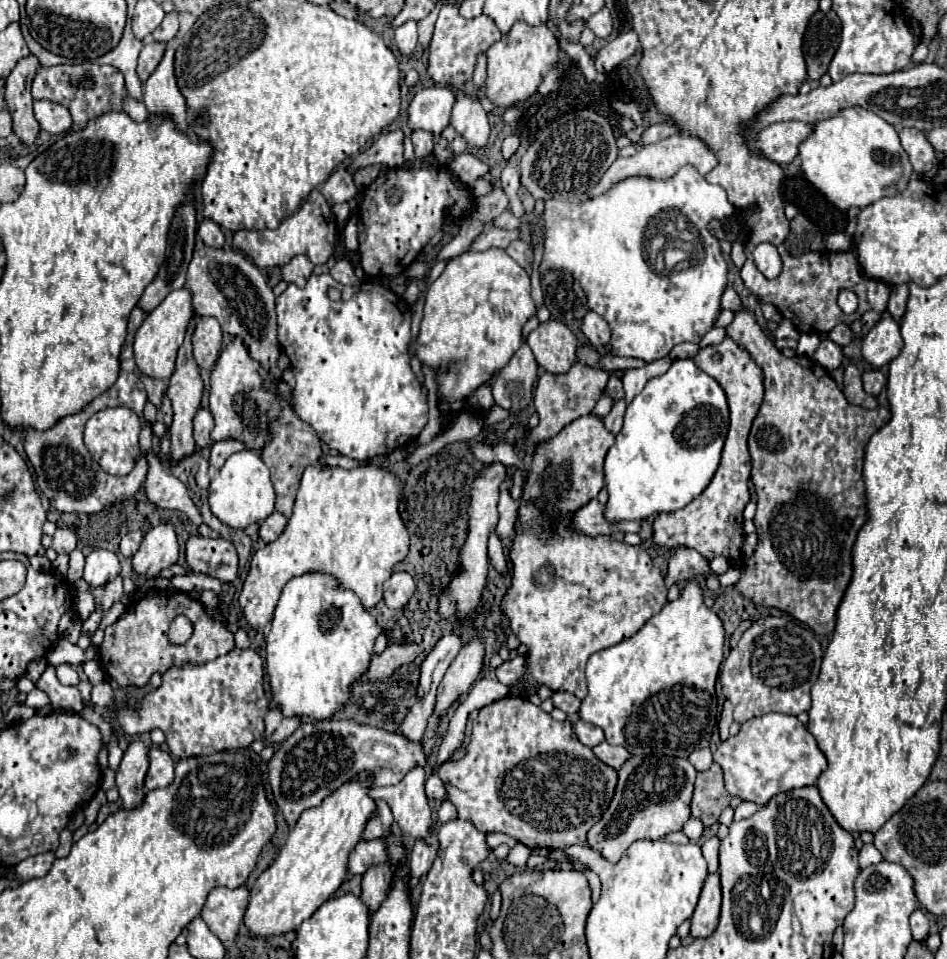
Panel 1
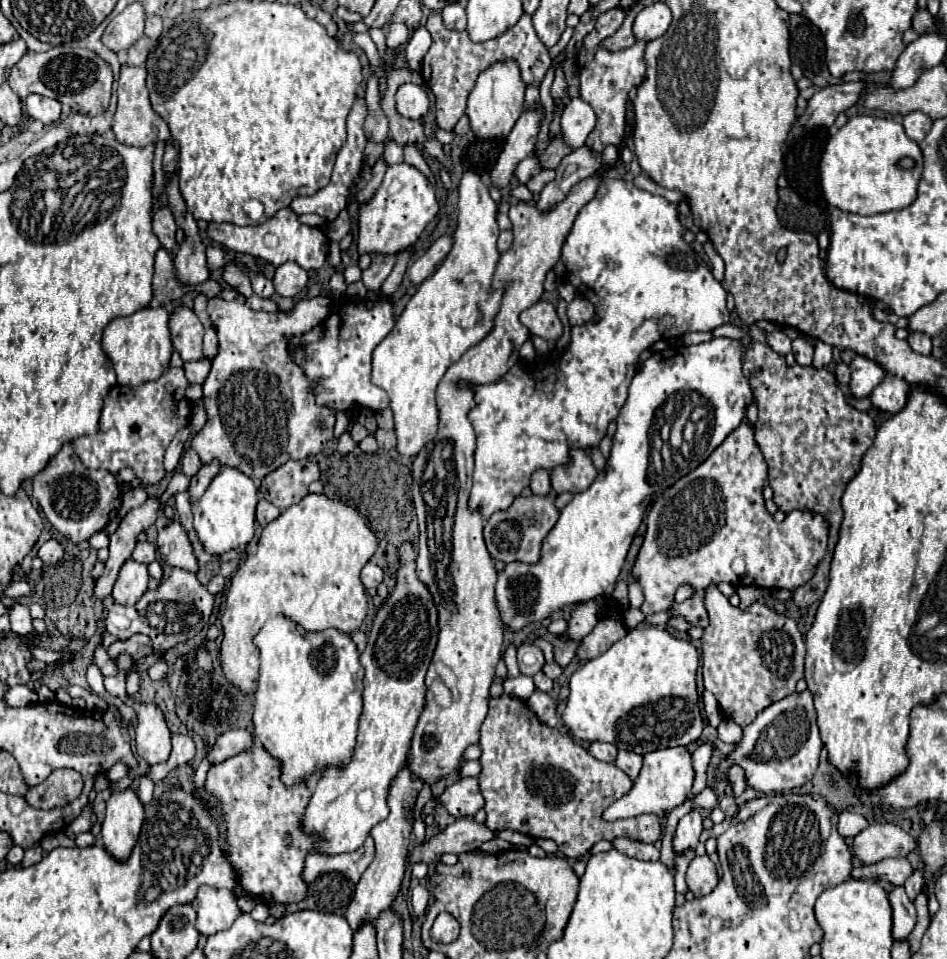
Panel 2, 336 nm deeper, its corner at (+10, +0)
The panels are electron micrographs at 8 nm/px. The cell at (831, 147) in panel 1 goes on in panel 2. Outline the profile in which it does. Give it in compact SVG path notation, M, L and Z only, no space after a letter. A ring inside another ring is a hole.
M857 115L827 143L821 157L821 187L829 205L847 213L875 215L909 207L917 197L923 153L907 137L903 123L891 117Z

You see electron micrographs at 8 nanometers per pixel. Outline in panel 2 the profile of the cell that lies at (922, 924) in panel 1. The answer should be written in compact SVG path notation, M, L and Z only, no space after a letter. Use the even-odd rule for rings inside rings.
M915 869L915 871L907 877L907 881L905 881L905 891L907 891L909 899L915 901L915 897L919 895L921 889L923 889L923 871L921 871L921 869Z

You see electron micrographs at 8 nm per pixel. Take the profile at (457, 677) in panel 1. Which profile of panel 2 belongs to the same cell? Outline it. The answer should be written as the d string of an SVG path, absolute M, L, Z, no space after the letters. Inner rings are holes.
M403 767L401 775L397 775L397 779L393 781L393 791L389 791L389 809L391 809L389 817L371 829L371 837L375 839L375 849L377 849L375 859L363 873L361 881L357 883L353 899L345 911L345 919L351 925L353 933L359 931L365 923L375 923L383 911L391 909L397 893L401 891L409 855L407 847L411 837L411 827L409 823L405 823L405 795L409 795L409 787L413 787L413 783L409 783L409 771L405 771Z

